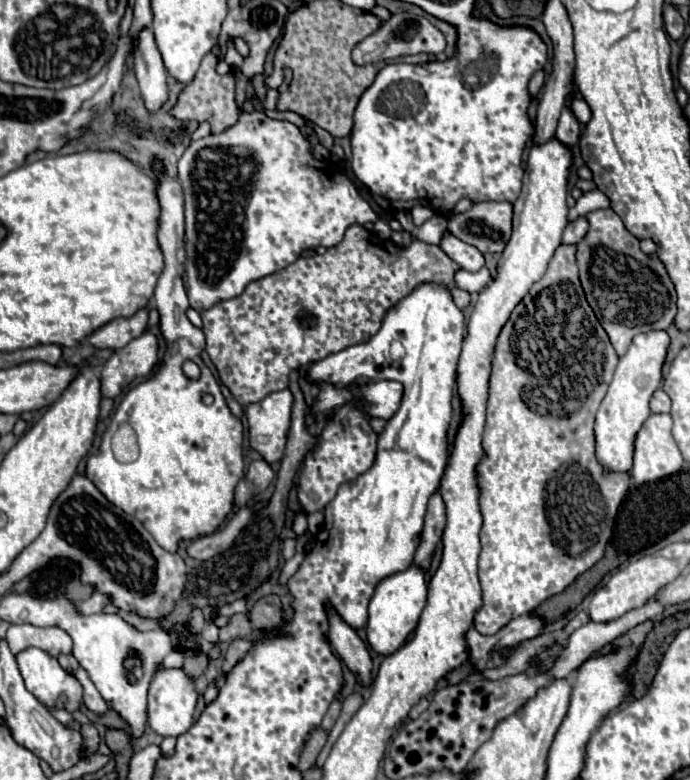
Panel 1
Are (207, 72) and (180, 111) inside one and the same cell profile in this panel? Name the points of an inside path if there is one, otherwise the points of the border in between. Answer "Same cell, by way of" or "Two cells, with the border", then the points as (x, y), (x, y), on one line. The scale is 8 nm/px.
Same cell, by way of (193, 90)

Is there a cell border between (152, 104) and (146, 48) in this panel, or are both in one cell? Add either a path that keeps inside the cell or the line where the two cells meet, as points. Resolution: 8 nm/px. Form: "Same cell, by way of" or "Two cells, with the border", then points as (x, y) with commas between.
Same cell, by way of (153, 79)

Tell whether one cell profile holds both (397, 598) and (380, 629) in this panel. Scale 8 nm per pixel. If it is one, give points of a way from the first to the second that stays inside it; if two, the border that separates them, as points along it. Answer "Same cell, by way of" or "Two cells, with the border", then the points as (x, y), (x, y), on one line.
Same cell, by way of (379, 628)

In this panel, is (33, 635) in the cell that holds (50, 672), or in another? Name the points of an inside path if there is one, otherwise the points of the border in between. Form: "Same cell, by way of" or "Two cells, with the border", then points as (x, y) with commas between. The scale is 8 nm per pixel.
Two cells, with the border (16, 655), (28, 648), (39, 648), (47, 652), (52, 658), (58, 659)

